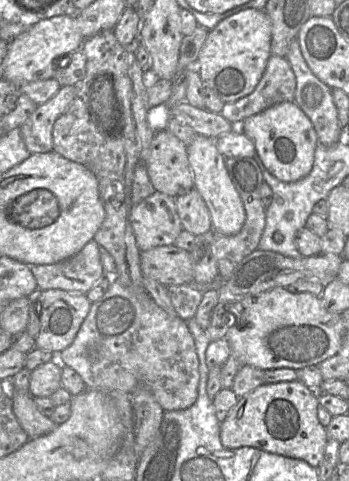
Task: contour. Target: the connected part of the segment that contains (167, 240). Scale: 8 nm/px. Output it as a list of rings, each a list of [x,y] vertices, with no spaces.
[[[158,191],[132,206],[129,221],[141,252],[174,245],[183,231],[175,198]]]

